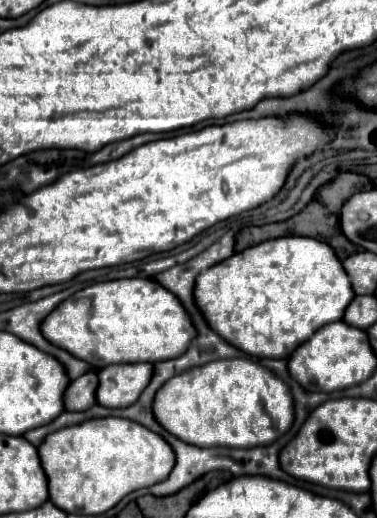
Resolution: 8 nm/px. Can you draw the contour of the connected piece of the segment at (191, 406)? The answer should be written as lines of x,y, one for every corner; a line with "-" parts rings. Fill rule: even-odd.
219,359
169,379
153,399
157,423
195,447
259,447
279,439
293,425
289,387
253,359

